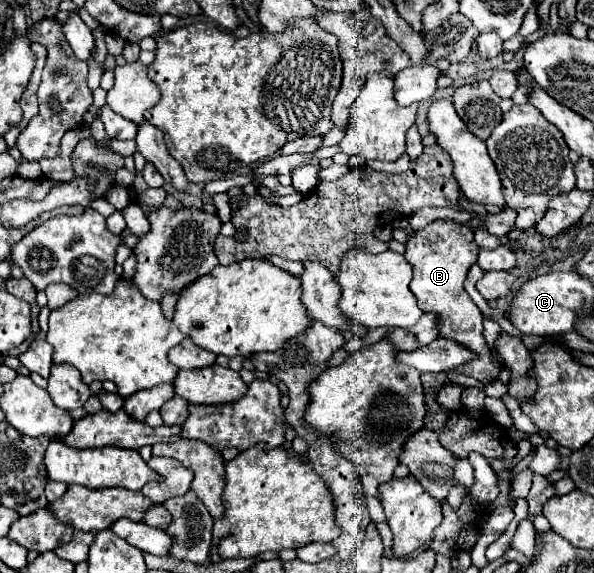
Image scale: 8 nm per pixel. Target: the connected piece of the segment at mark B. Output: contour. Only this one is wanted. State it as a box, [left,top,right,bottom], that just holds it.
[404,219,500,383]

